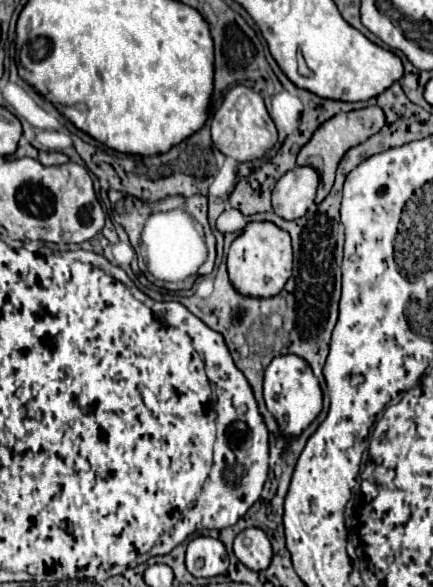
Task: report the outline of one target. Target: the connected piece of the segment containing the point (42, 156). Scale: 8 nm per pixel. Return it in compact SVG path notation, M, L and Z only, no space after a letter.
M39 152L39 162L45 164L45 166L65 164L65 162L69 162L69 156L65 156L61 152Z

